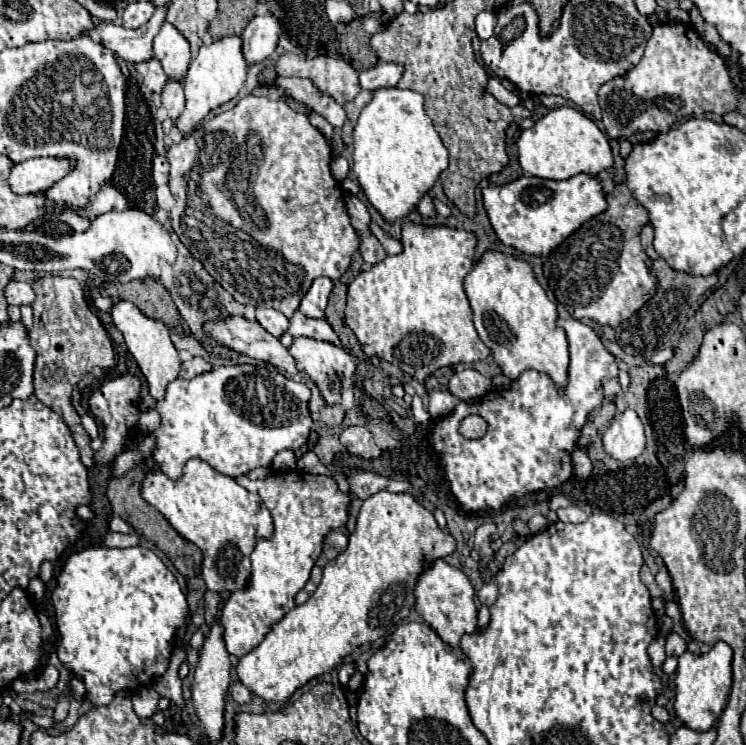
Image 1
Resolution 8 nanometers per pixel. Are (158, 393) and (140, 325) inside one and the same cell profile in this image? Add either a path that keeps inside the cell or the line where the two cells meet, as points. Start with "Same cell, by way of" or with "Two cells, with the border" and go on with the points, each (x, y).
Same cell, by way of (155, 359)

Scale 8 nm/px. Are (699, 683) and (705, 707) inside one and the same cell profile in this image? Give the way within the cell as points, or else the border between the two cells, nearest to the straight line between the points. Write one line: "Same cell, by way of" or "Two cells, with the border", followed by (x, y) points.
Same cell, by way of (706, 693)

